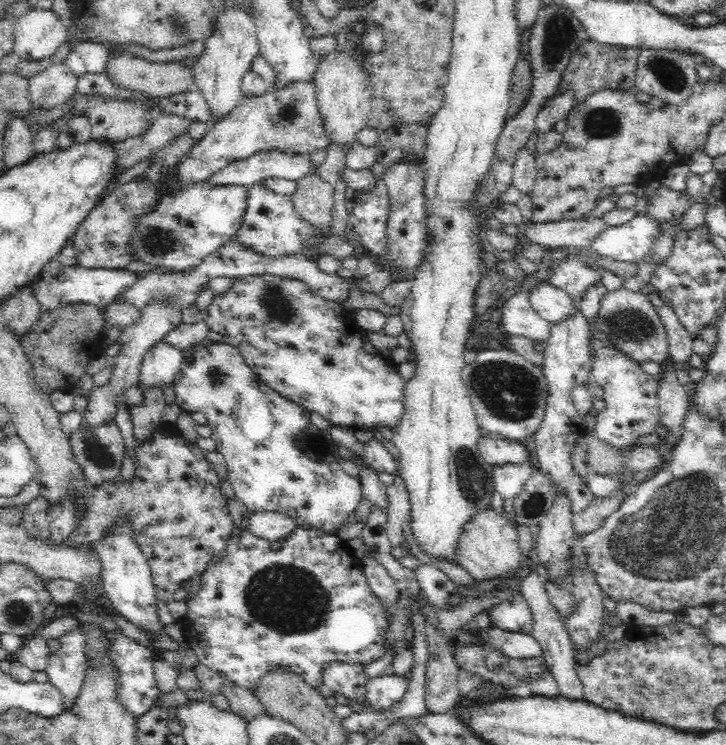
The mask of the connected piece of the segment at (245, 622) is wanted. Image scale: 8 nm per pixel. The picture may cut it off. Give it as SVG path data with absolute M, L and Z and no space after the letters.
M234 528L223 559L212 560L206 566L196 596L185 601L185 616L198 642L192 646L198 662L230 682L254 691L263 674L282 667L296 671L310 686L318 688L323 684L321 668L324 663L340 661L366 665L386 654L393 647L386 642L390 621L386 620L367 578L361 570L356 570L358 561L352 560L353 556L340 536L318 528L296 530L276 544L248 529Z

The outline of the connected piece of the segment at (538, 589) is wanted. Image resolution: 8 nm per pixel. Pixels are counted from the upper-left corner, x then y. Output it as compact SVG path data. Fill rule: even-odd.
M530 564L526 568L528 568L528 572L521 583L521 593L528 599L528 603L532 607L532 613L534 613L534 632L530 635L540 643L543 660L558 683L561 697L574 702L584 700L584 689L578 678L578 666L576 658L574 658L571 640L564 628L562 619L560 619L560 615L556 613L556 609L549 601L546 589L544 589L545 580L533 573Z

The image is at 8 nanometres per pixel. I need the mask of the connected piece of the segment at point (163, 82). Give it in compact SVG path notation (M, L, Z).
M119 53L108 58L106 70L110 74L116 85L122 85L136 91L148 94L150 97L166 98L173 94L185 93L195 89L194 67L188 68L184 65L184 60L174 60L169 62L150 62L144 58L137 58L130 53Z

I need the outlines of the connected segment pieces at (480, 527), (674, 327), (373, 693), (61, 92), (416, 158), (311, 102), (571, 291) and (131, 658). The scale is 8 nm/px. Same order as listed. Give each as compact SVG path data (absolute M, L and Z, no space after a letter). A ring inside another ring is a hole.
M488 507L478 509L465 523L461 524L461 533L457 536L453 561L460 565L477 581L504 578L520 570L522 550L518 545L518 531L503 512Z
M655 292L649 293L649 300L652 302L657 314L661 316L661 322L667 331L667 340L669 343L669 360L683 370L689 365L688 360L692 356L692 339L690 334L678 321L674 311L668 306L668 302L662 300Z
M382 675L369 679L365 684L365 697L363 698L363 710L378 712L391 708L399 700L410 686L404 676Z
M68 63L50 64L44 72L38 72L28 80L28 91L30 91L31 100L37 105L37 109L54 109L60 104L70 100L74 92L77 92L78 77L70 69Z
M412 123L386 128L379 132L375 149L378 164L386 168L396 162L406 162L422 167L428 126L422 123Z
M294 79L281 87L272 86L264 94L243 97L230 114L214 123L211 129L195 142L190 154L180 160L174 181L180 181L182 185L189 185L194 181L206 182L222 168L246 160L258 152L279 150L320 157L328 148L328 144L315 94L316 85L312 80Z
M570 256L560 266L551 266L549 282L555 288L564 290L572 300L578 303L585 298L590 286L601 282L600 274L601 269L593 263L584 264L579 258Z
M107 631L106 635L112 641L112 652L110 653L112 653L114 665L118 665L118 671L120 671L118 697L122 699L122 703L126 705L126 709L130 713L140 717L154 706L154 702L160 698L161 694L156 687L156 676L154 676L154 648L152 646L145 647L122 633L116 633L116 631Z

